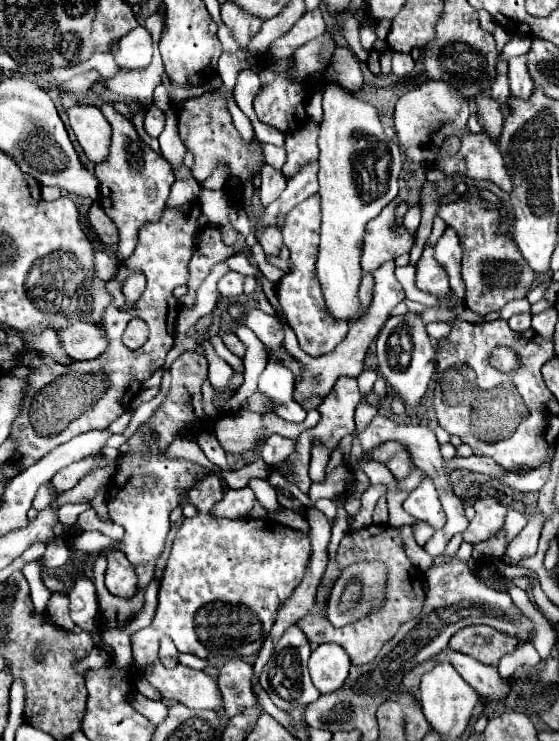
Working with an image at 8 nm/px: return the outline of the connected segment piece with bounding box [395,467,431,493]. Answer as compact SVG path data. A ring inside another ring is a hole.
M413 467L411 473L405 479L395 479L395 485L397 485L397 489L401 489L405 493L411 493L423 479L431 479L431 477L427 477L427 473L423 473L423 471Z

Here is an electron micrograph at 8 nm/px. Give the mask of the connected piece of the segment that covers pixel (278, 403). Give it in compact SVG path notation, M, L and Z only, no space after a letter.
M275 357L269 359L265 371L259 375L257 391L267 399L267 403L271 405L271 411L281 419L293 421L293 423L305 421L307 411L293 399L293 391L295 391L293 373L287 367L279 365Z

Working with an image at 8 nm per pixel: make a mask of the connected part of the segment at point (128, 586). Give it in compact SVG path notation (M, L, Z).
M103 549L101 553L105 553L108 559L105 583L109 591L119 597L131 597L137 579L133 575L133 567L127 561L127 557L121 551L113 549Z

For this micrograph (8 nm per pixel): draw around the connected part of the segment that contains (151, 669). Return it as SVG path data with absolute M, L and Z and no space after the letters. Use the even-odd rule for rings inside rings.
M155 661L147 667L147 681L161 693L163 699L181 701L191 709L221 709L217 681L205 671L195 671L181 663L167 669L161 661Z

